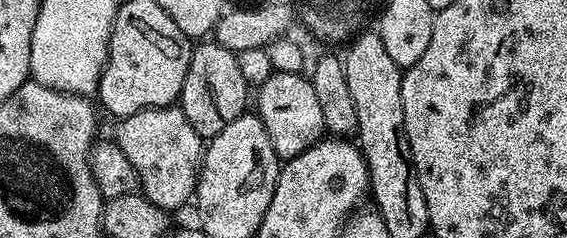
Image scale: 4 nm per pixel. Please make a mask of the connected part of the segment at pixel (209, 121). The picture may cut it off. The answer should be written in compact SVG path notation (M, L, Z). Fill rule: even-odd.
M201 43L191 55L191 63L187 67L187 79L183 79L183 87L179 104L187 115L187 123L195 127L197 134L203 139L212 139L227 127L236 117L246 112L245 100L250 100L251 86L245 82L239 72L237 54L232 49L216 43Z

